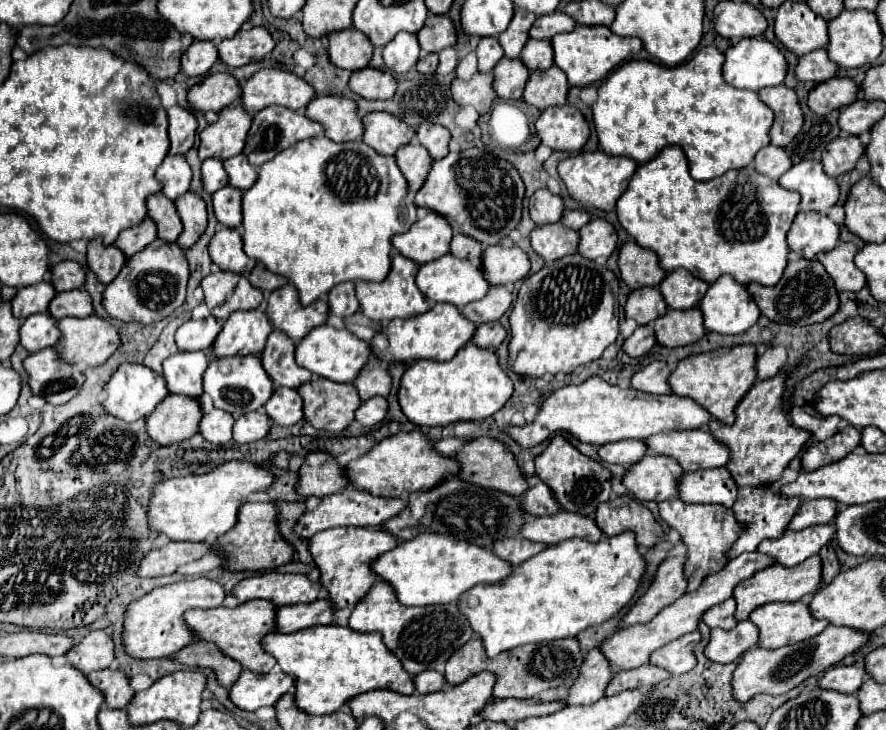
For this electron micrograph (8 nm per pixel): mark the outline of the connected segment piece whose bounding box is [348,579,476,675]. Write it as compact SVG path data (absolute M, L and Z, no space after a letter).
M374 581L370 591L364 599L360 599L350 615L348 625L354 631L378 631L384 637L384 645L400 659L402 667L410 675L418 675L426 669L444 671L446 659L470 639L474 639L474 631L462 615L458 615L458 607L452 603L448 605L434 605L434 607L402 607L394 595L390 595L390 587L386 583Z

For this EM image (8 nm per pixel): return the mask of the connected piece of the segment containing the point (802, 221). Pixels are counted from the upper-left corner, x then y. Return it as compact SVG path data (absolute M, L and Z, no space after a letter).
M800 211L788 231L790 251L812 259L822 251L830 251L836 247L840 237L840 227L818 211Z

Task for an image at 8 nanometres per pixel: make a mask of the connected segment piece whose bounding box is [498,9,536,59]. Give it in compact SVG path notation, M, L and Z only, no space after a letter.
M516 9L514 19L510 21L508 29L498 37L498 41L500 41L500 45L502 45L504 53L506 53L506 57L514 59L514 57L520 55L522 47L530 39L528 31L530 31L530 27L532 27L534 21L536 21L536 15L534 13L524 11L524 9Z

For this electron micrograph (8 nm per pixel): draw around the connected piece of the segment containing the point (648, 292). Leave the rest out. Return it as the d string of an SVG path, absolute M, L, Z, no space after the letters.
M642 287L628 295L628 301L624 305L626 317L634 319L638 325L648 325L656 317L662 317L668 311L666 301L656 287Z

